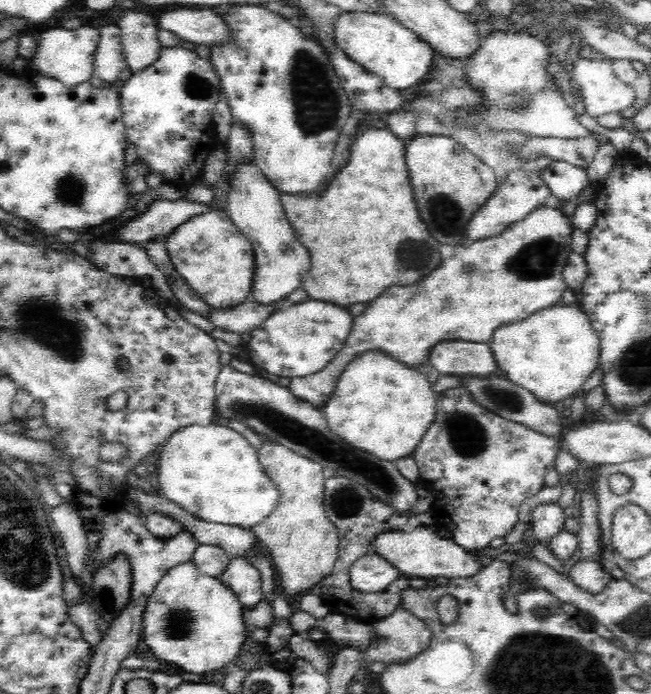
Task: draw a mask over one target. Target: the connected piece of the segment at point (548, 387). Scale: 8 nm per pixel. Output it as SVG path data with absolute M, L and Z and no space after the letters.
M559 302L554 306L548 306L524 320L497 328L493 335L488 344L504 376L514 384L529 390L542 402L558 402L580 391L586 379L599 368L601 347L598 333L593 329L590 317L577 303L566 305Z

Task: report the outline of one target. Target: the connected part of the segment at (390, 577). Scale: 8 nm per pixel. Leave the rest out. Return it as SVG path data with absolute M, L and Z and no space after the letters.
M368 553L350 567L350 583L356 591L374 593L403 579L400 571L382 557Z

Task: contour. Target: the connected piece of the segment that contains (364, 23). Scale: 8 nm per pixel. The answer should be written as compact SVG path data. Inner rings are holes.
M344 11L333 21L333 38L352 60L381 77L386 85L403 90L422 84L434 62L435 50L392 15L374 11Z

